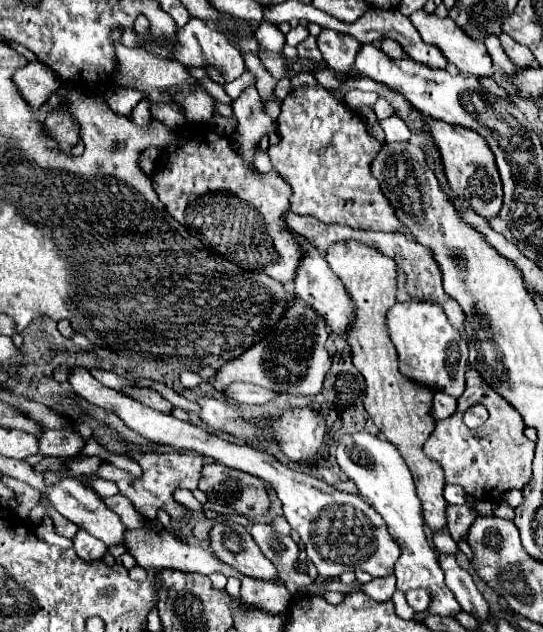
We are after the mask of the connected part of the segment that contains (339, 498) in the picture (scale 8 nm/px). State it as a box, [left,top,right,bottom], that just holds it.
[68,367,400,577]

